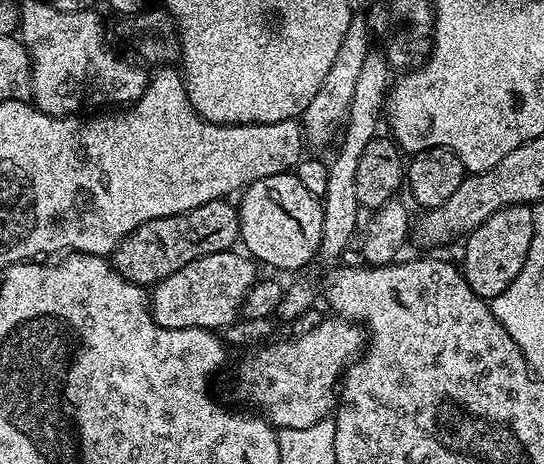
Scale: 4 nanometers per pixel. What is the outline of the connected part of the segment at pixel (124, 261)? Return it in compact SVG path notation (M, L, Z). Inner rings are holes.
M220 199L205 203L193 211L141 223L141 227L133 230L115 248L113 264L115 272L134 285L153 287L158 281L169 279L173 271L181 271L185 263L193 263L193 259L201 259L205 255L226 253L234 246L231 244L238 241L239 210L230 200Z

